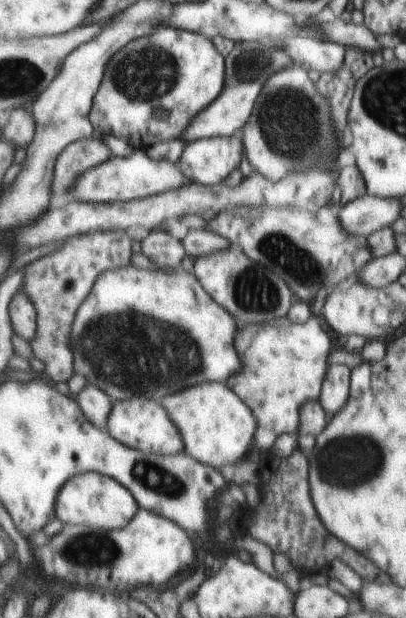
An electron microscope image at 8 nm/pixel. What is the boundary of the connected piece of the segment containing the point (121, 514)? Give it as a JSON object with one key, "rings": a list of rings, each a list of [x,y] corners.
{"rings":[[[84,472],[67,481],[59,491],[55,510],[62,524],[86,524],[110,531],[131,522],[140,509],[139,502],[127,486],[98,472]]]}

